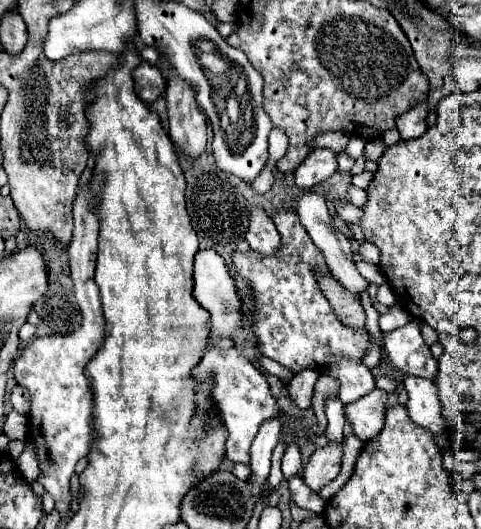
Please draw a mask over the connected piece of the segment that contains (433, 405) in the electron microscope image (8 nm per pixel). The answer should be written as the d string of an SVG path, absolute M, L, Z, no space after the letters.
M413 375L403 377L407 389L407 411L409 417L423 429L439 435L445 431L445 419L441 419L441 403L437 399L437 387L431 379L421 379Z

